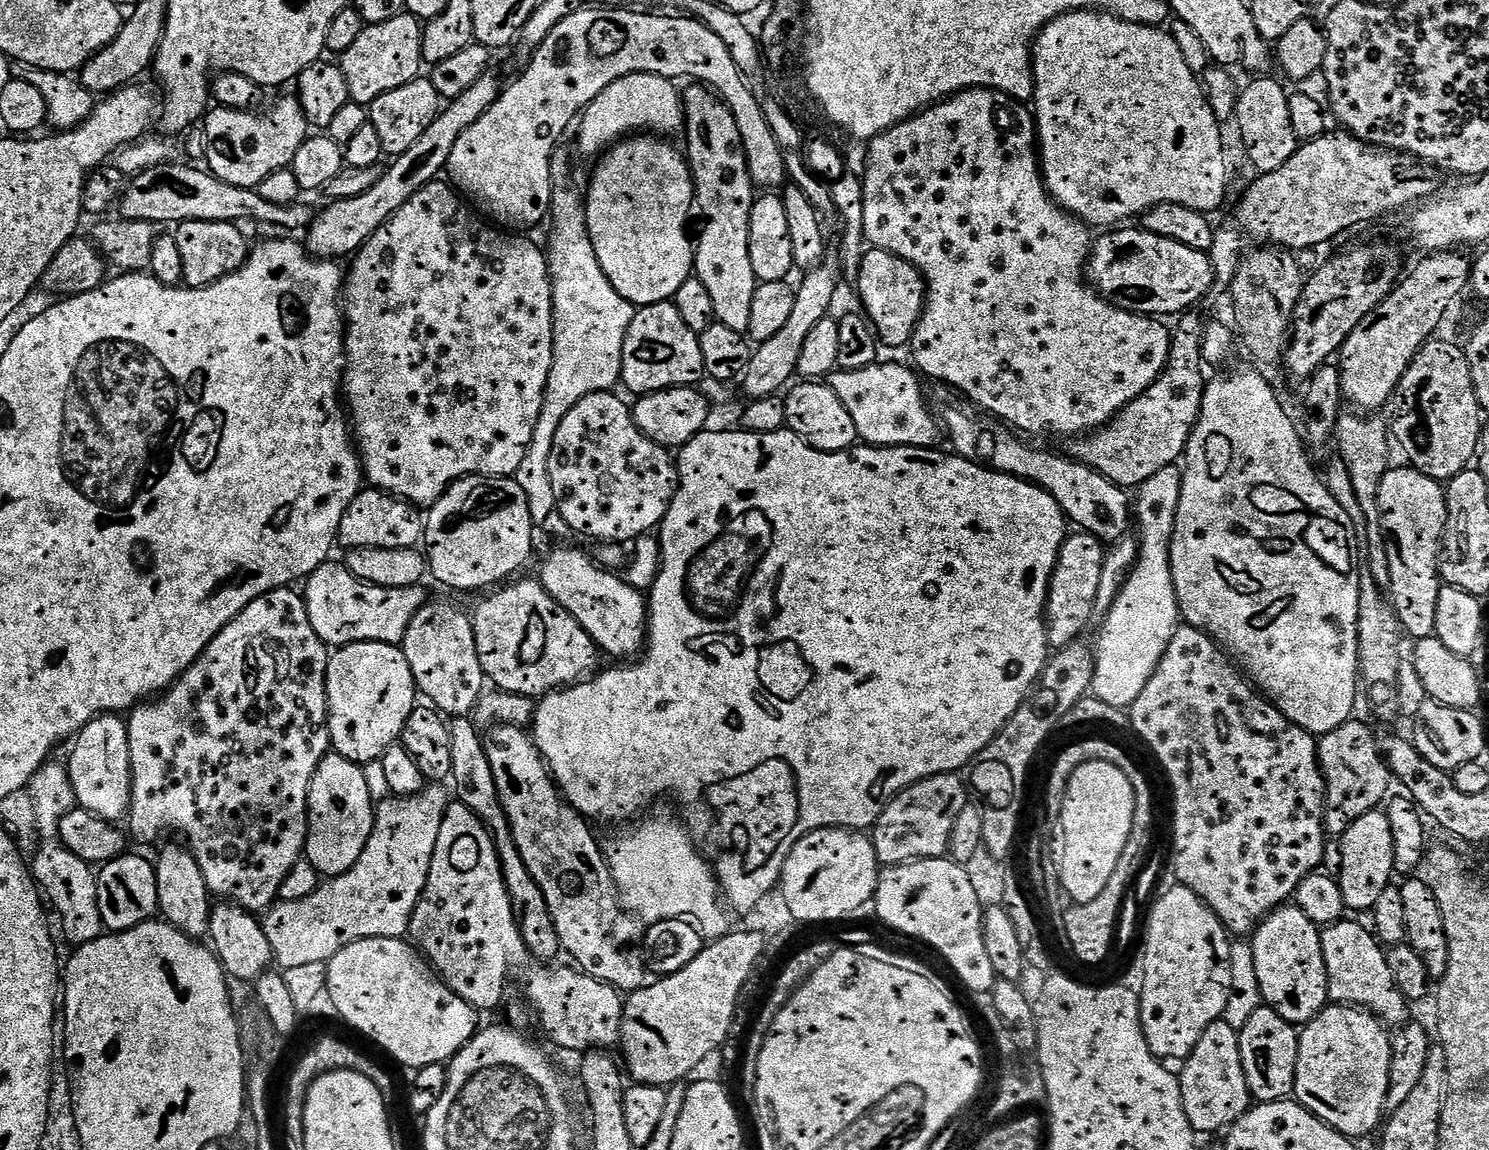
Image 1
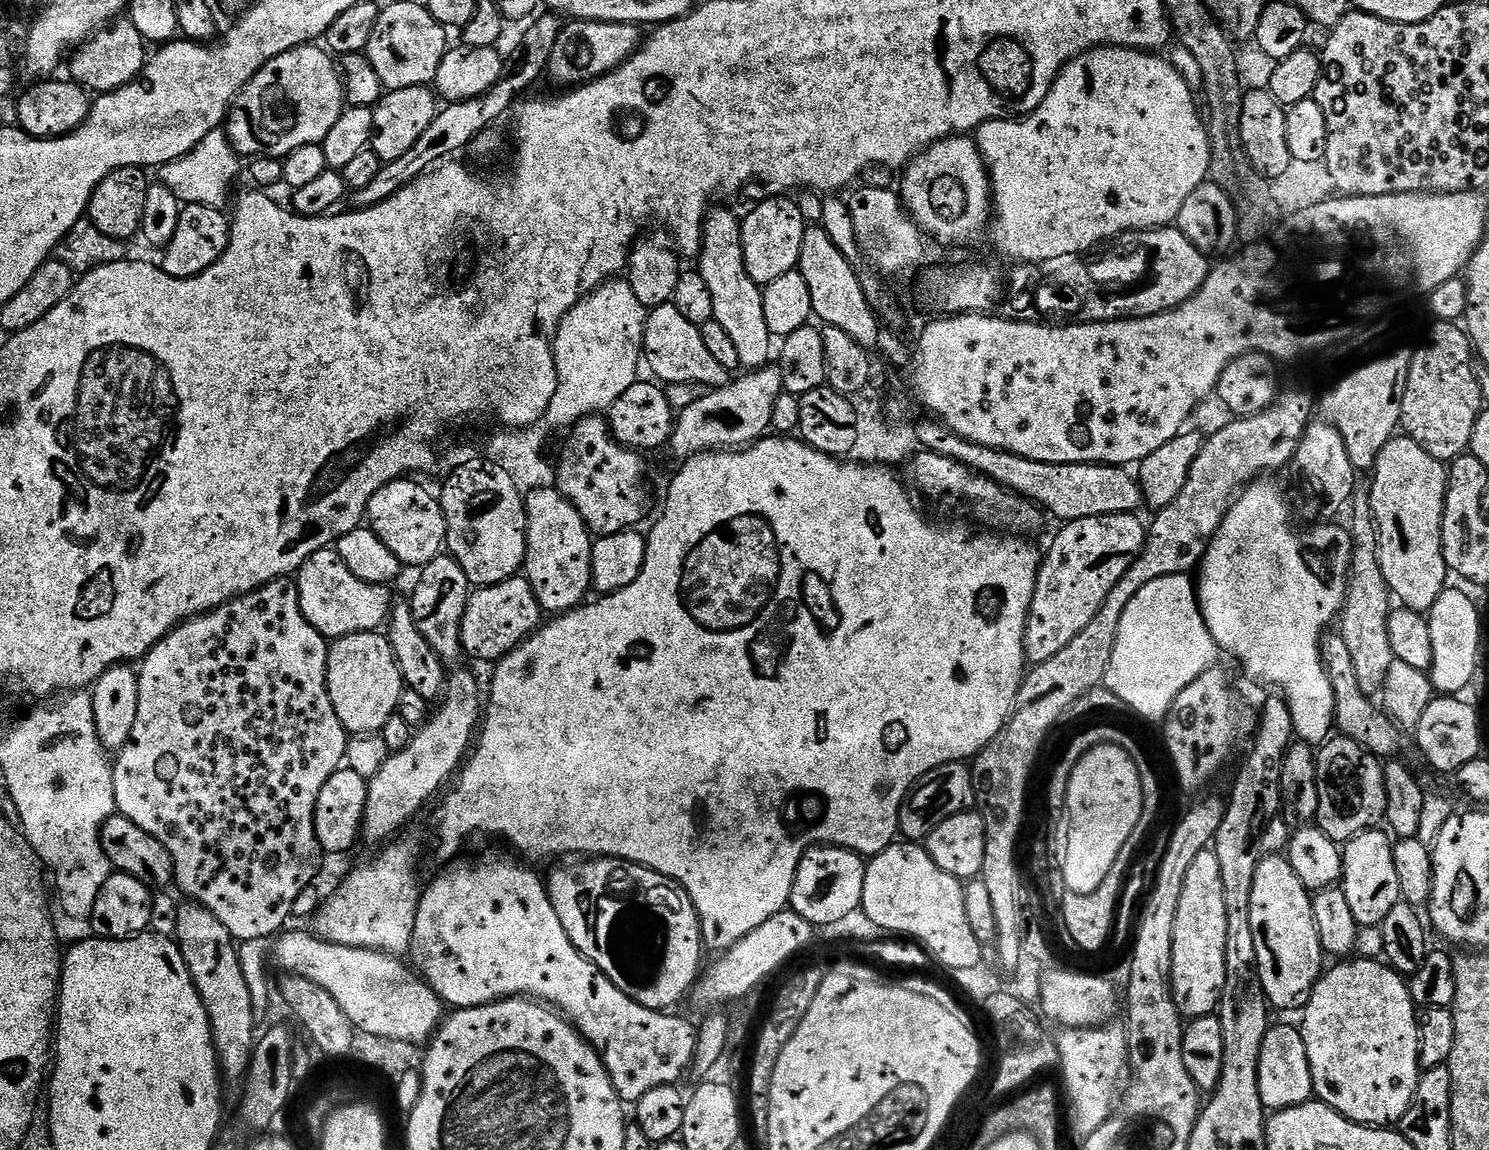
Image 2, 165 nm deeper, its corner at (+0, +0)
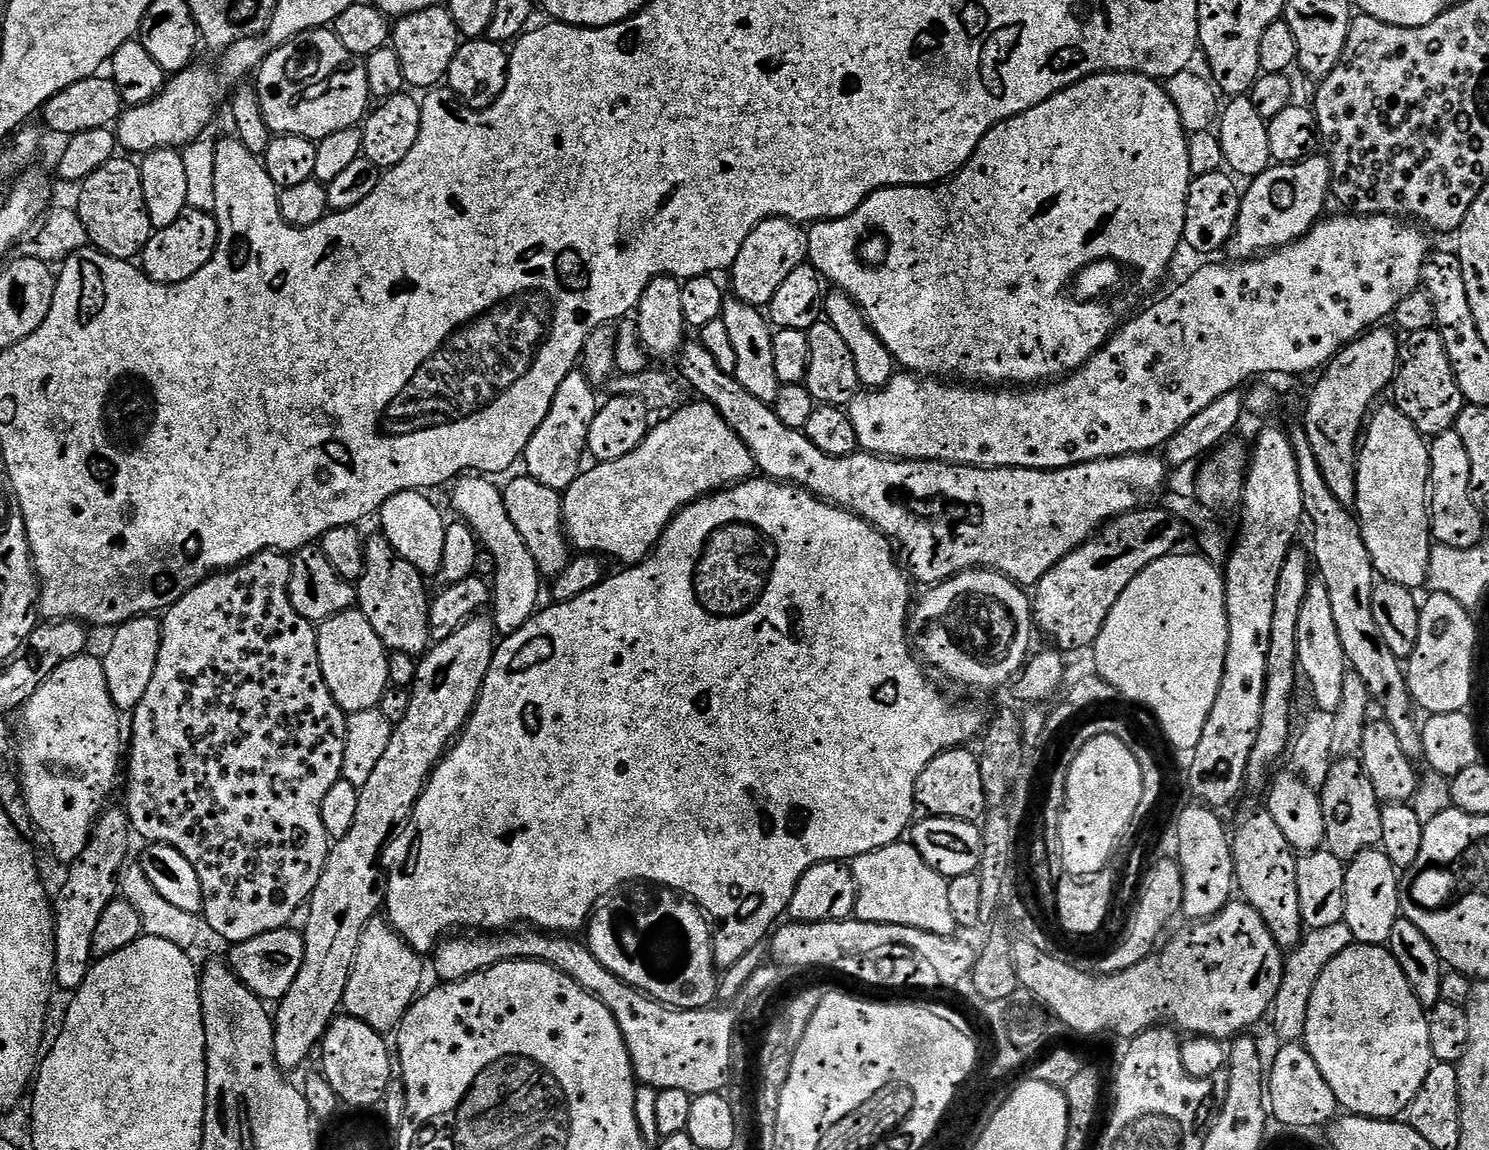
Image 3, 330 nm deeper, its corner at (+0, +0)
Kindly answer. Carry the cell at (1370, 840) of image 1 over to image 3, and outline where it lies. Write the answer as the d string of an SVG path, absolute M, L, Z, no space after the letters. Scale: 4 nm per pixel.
M1379 847L1368 848L1346 864L1346 914L1344 923L1350 928L1355 943L1387 945L1394 922L1401 919L1398 869Z

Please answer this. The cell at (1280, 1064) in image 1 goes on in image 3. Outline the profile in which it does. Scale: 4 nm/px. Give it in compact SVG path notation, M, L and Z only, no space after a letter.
M1300 1042L1281 1043L1278 1056L1266 1078L1266 1096L1270 1103L1273 1121L1288 1128L1320 1128L1331 1125L1338 1116L1338 1105L1330 1082L1322 1078L1318 1062L1310 1058L1308 1049Z

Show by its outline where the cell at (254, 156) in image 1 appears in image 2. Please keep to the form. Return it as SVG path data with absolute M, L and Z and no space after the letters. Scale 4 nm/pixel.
M315 43L304 44L274 58L269 64L262 66L262 70L258 70L255 78L232 101L232 107L226 117L226 131L228 141L241 157L283 158L298 150L298 146L323 145L326 134L330 134L334 122L338 122L338 118L343 114L346 101L342 73L333 53L323 47L316 47L320 46Z

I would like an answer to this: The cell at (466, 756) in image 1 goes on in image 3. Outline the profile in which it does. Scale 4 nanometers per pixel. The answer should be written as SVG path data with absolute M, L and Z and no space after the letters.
M382 534L369 539L364 546L364 572L358 581L358 610L374 626L374 634L382 638L384 647L391 653L406 654L408 656L421 657L431 645L431 628L429 626L429 610L431 608L430 594L426 592L425 577L418 569L406 562L397 554L394 546Z

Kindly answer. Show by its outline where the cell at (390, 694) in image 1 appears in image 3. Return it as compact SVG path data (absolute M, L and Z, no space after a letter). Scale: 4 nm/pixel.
M349 610L319 625L316 641L320 669L336 705L346 714L377 707L382 694L390 687L388 658L390 652L382 638L374 634L374 626L366 622L359 610Z

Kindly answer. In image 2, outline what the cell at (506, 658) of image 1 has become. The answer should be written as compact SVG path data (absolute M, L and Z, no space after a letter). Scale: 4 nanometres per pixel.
M517 574L496 585L477 587L469 595L466 614L460 627L460 642L465 653L480 660L499 662L525 638L532 635L542 623L542 609L530 582Z

